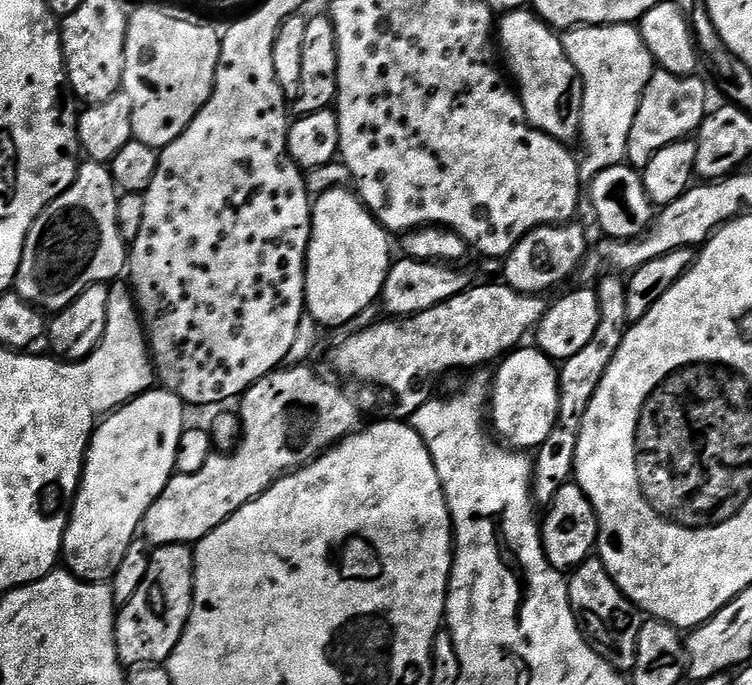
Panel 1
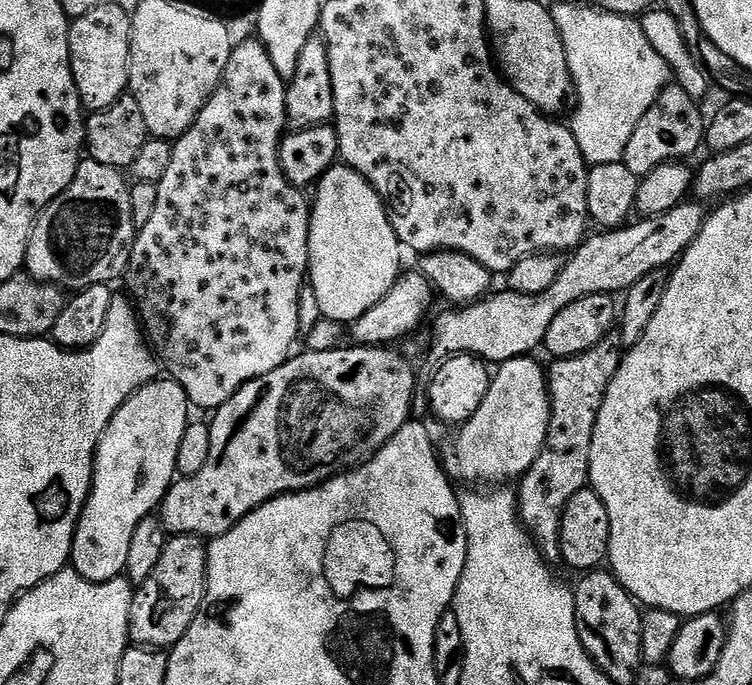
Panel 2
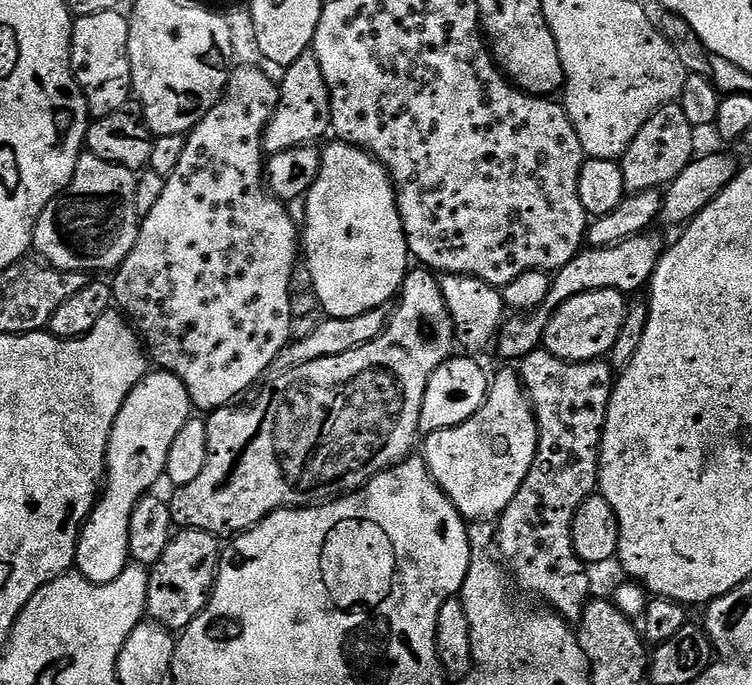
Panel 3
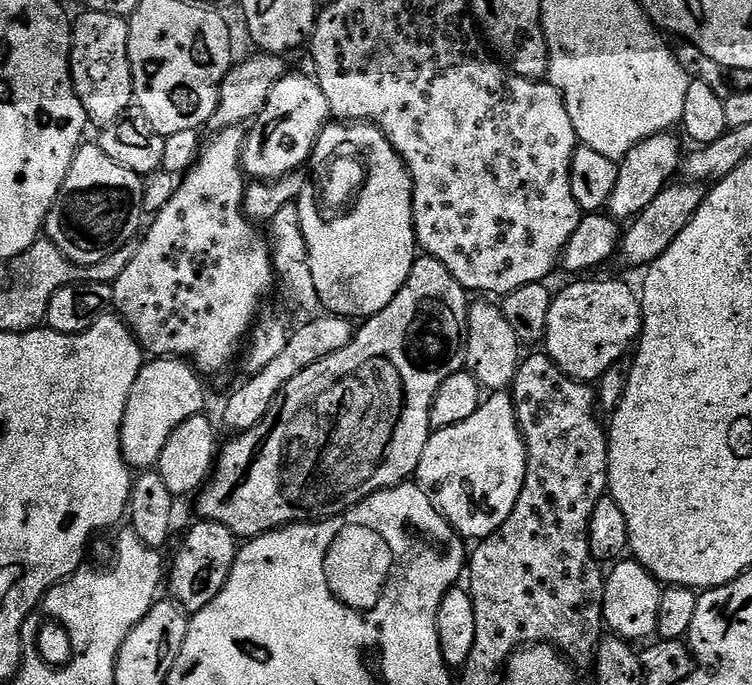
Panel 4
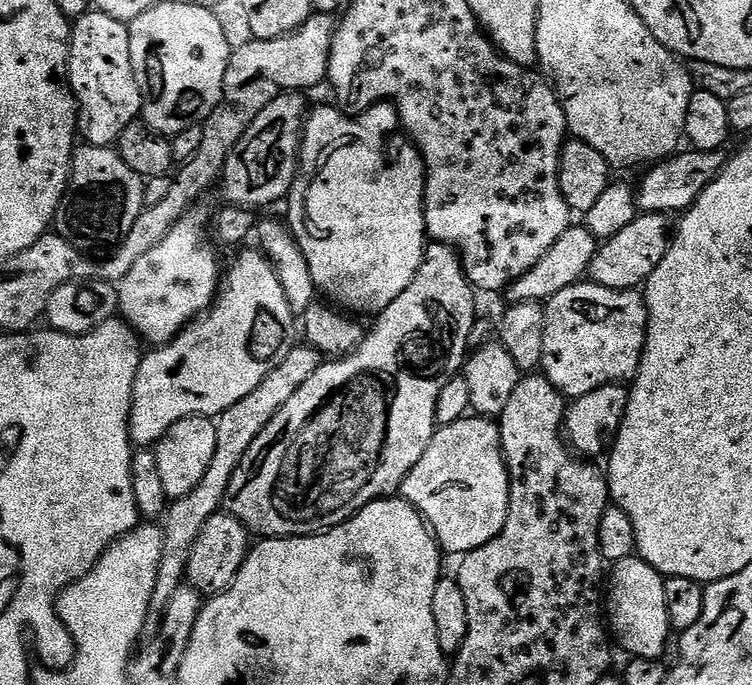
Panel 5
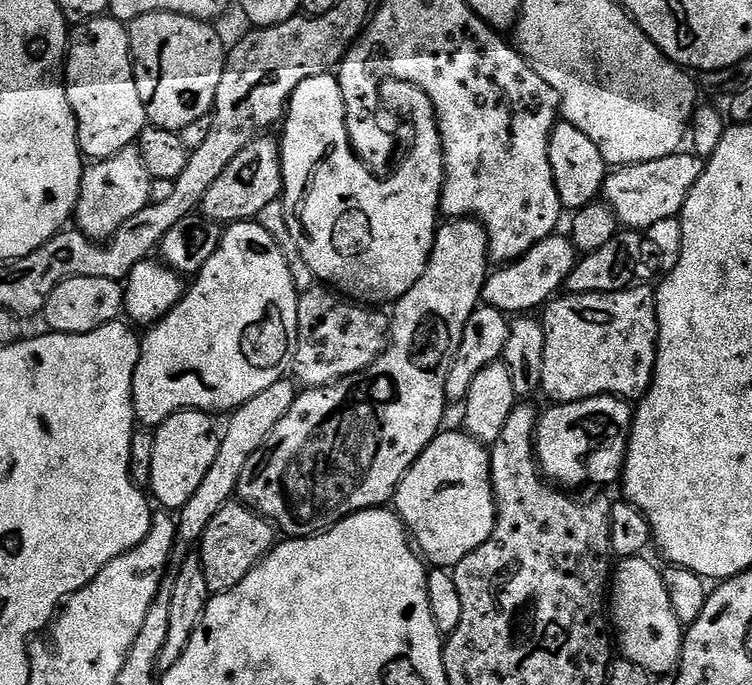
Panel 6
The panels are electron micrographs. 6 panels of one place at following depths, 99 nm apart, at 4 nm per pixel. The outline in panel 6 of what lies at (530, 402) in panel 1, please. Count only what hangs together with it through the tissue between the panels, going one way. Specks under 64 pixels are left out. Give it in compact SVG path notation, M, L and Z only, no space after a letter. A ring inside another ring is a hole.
M463 430L441 431L400 479L394 511L404 523L419 555L429 565L455 568L466 554L478 550L478 546L490 538L496 525L489 449Z

